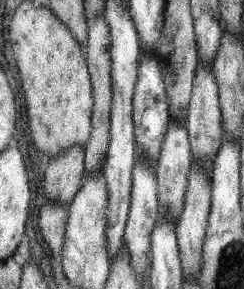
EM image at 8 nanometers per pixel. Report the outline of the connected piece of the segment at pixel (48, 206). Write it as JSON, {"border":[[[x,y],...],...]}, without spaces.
{"border":[[[46,201],[40,207],[37,218],[40,233],[48,245],[48,249],[54,255],[60,255],[60,250],[63,246],[63,235],[67,222],[67,207],[56,202]]]}

